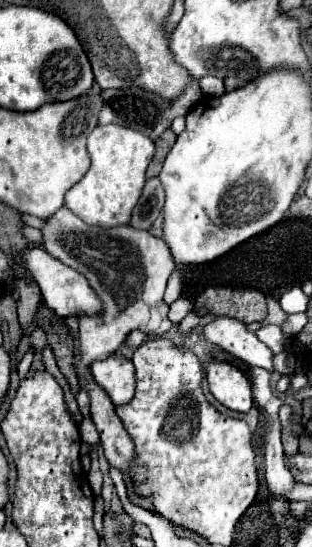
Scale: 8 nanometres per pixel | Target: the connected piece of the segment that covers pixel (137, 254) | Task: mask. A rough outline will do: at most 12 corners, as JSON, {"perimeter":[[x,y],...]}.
{"perimeter":[[68,207],[40,247],[82,273],[102,313],[78,317],[82,365],[140,329],[172,327],[162,295],[176,261],[130,225]]}

